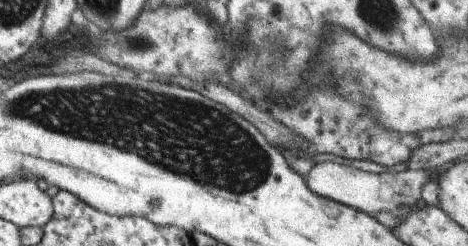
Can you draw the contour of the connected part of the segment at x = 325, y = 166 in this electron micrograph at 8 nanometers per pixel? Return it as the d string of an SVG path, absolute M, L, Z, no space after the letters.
M331 158L316 161L316 164L308 172L305 181L308 188L314 190L316 194L373 216L377 212L393 212L400 204L403 204L400 207L406 209L414 208L416 206L414 202L420 196L420 187L428 179L434 178L438 172L439 168L435 170L404 169L400 172L372 173L354 168L354 166L346 166L344 161Z

